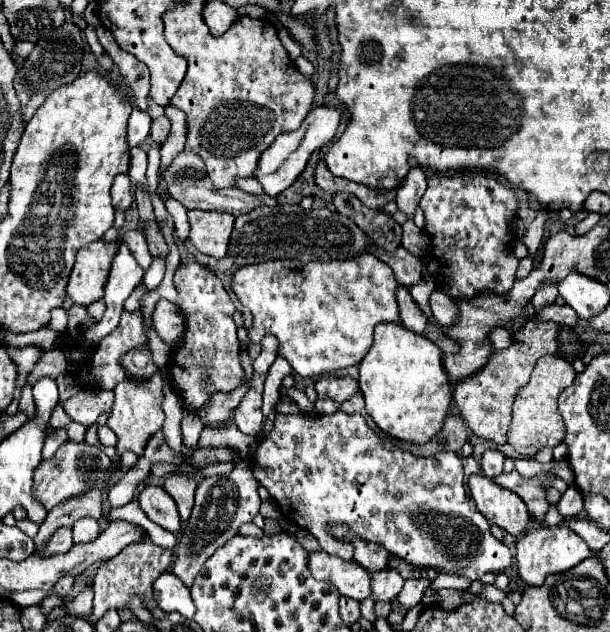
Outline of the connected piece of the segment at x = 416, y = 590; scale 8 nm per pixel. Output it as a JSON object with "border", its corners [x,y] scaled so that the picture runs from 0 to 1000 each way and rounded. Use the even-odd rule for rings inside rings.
{"border":[[[700,915],[667,918],[664,927],[661,927],[661,934],[657,934],[657,940],[654,940],[651,946],[654,946],[654,953],[657,953],[661,959],[677,962],[677,959],[684,959],[684,956],[690,953],[690,946],[693,946],[693,940],[697,940],[700,930],[703,930],[703,918],[700,918]]]}

